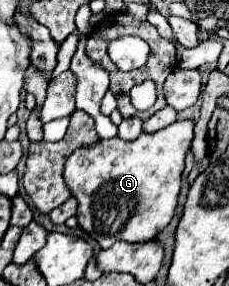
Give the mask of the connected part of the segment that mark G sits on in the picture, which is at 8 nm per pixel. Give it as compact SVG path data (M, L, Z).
M191 119L175 121L157 133L141 133L135 141L113 137L81 147L69 155L63 177L79 201L79 227L83 227L101 249L107 249L115 241L151 241L171 223L179 203L181 173L185 169L185 155L191 149L193 127L195 123Z

